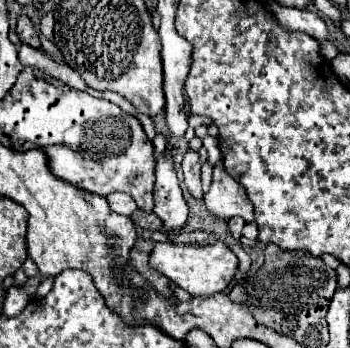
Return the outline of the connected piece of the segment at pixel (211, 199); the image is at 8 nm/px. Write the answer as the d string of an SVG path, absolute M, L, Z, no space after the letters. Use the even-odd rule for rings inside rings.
M216 163L214 167L212 187L204 195L204 203L208 211L220 219L228 221L232 217L242 217L244 221L254 221L252 203L244 187L226 173L222 163Z

